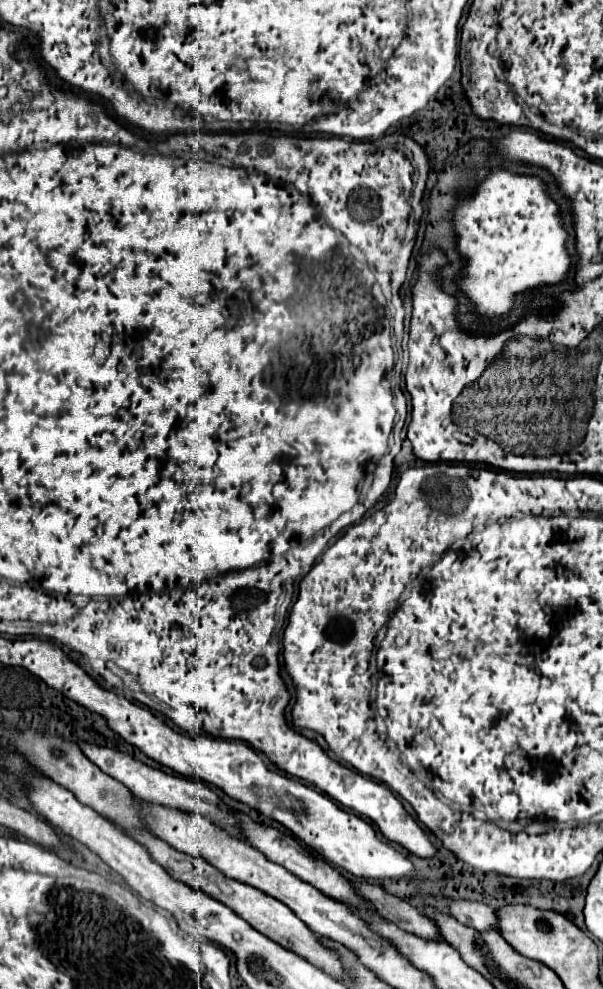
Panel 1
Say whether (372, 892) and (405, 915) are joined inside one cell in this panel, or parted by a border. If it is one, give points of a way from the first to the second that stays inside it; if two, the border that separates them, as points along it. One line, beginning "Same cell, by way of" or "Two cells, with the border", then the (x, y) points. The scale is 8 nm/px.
Same cell, by way of (388, 905)

